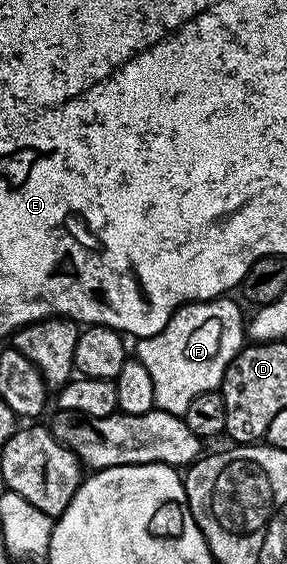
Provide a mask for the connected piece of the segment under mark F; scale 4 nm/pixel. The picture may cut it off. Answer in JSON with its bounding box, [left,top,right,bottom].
[133,297,245,416]

